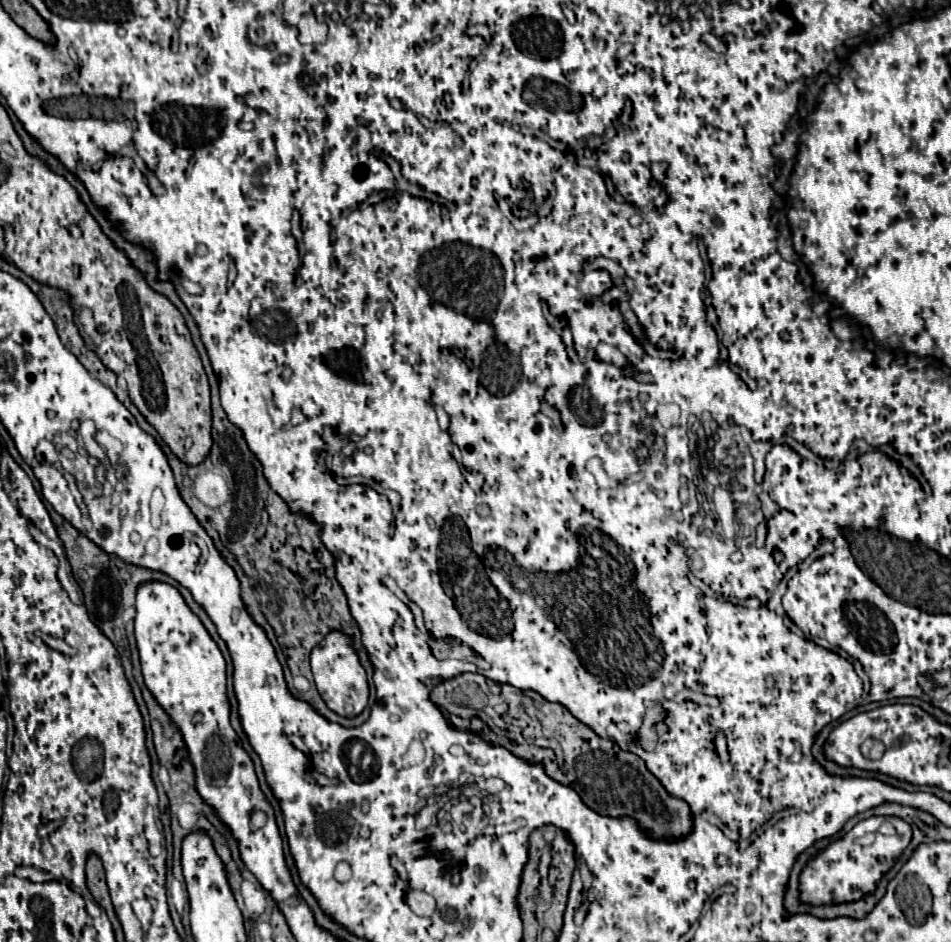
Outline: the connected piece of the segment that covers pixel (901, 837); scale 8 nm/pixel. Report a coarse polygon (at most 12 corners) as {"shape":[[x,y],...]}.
{"shape":[[900,817],[858,821],[808,859],[806,905],[874,893],[910,839]]}

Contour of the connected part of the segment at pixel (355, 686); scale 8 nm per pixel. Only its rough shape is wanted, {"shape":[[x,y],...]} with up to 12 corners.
{"shape":[[348,635],[310,655],[316,689],[342,717],[368,703],[368,679]]}

